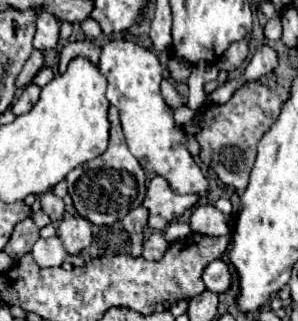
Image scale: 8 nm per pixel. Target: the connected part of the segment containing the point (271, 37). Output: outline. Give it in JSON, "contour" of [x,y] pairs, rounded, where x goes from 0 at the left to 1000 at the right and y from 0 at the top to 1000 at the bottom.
{"contour":[[[936,53],[899,59],[886,84],[886,115],[899,128],[930,128],[946,112],[946,72]]]}

